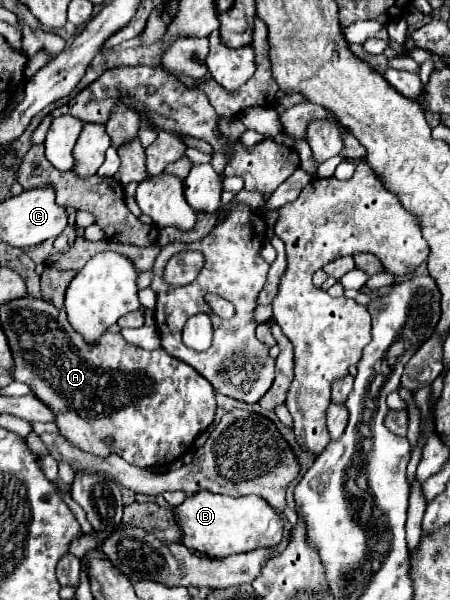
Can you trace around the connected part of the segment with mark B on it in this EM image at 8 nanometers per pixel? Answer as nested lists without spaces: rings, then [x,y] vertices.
[[[194,493],[182,505],[174,507],[174,515],[182,527],[184,539],[182,543],[192,551],[202,551],[212,559],[224,559],[232,553],[246,553],[258,547],[276,547],[284,537],[284,519],[258,495],[248,497],[226,497],[216,493]]]

